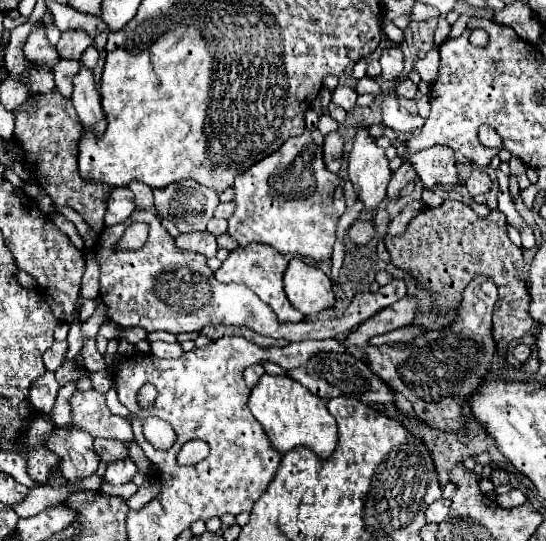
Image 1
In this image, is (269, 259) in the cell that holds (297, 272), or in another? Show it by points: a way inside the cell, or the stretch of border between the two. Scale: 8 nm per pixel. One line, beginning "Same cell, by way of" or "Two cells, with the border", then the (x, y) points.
Two cells, with the border (290, 257), (283, 276), (284, 291), (290, 303), (306, 317)

